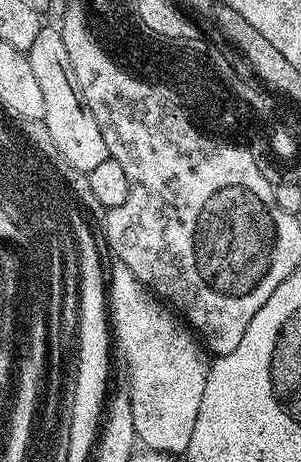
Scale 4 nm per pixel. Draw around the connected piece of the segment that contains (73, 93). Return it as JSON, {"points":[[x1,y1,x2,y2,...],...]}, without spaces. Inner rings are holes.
{"points":[[43,25,40,33,36,33,36,42,28,53,32,74,40,84,44,96,44,113,42,120,48,125,48,130,53,136,53,144,60,151,60,155,74,167,87,168,89,171,96,169,100,161,108,158,104,137,100,133,100,125,90,116,86,109,78,88,70,74,68,52,64,50,64,37,57,26]]}

